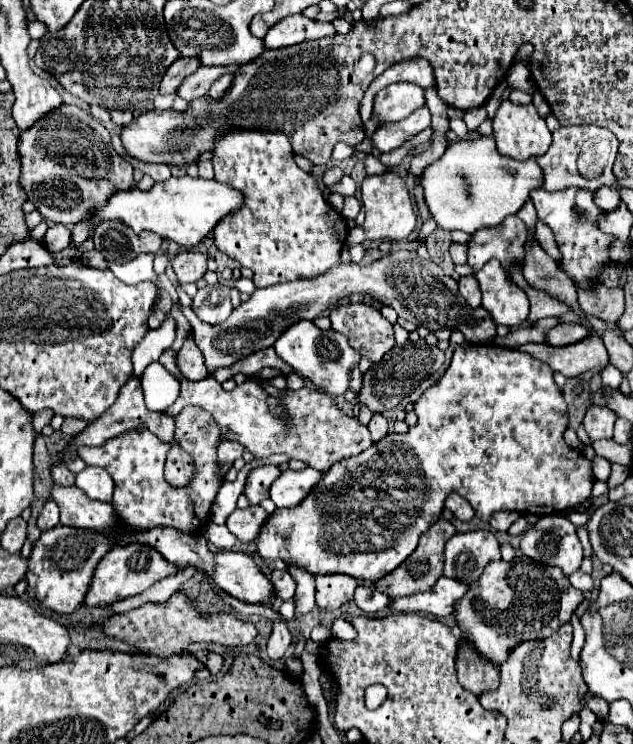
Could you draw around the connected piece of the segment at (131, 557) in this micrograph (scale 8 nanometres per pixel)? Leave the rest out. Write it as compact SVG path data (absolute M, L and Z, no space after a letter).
M131 543L125 547L115 547L103 557L103 561L99 561L99 565L95 569L95 577L91 581L91 587L85 595L83 605L85 607L109 607L121 599L143 593L145 589L149 589L157 581L171 577L175 573L177 573L175 565L167 563L163 557L159 557L159 553L155 549L151 549L147 545Z

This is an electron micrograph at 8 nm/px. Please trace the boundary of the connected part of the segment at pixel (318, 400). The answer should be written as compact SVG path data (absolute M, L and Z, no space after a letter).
M173 351L163 353L163 357L159 357L159 363L171 375L175 375L181 383L181 393L179 393L177 401L169 409L165 409L167 415L175 417L185 405L199 405L205 411L209 411L213 415L213 419L217 421L219 431L221 431L221 441L223 439L239 441L257 459L269 457L273 453L285 453L291 459L301 459L309 467L323 473L333 463L337 463L345 457L353 457L353 455L357 455L357 453L361 453L373 445L373 441L369 437L369 429L365 425L361 425L355 417L349 417L347 413L343 413L335 405L331 395L327 395L319 389L303 387L297 393L289 391L287 397L281 397L281 401L283 401L285 409L289 411L289 417L291 417L291 429L285 429L279 419L269 415L267 403L265 403L267 393L257 383L251 381L251 383L243 383L243 385L235 387L233 391L225 391L221 387L221 383L217 383L213 377L207 377L207 379L197 381L197 383L187 381L179 373L179 369L175 367L175 353Z

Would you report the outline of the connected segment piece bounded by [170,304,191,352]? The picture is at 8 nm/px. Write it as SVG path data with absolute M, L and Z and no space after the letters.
M173 304L170 315L177 321L176 338L170 349L178 352L185 341L188 331L191 329L189 321L184 317L181 310L176 304Z

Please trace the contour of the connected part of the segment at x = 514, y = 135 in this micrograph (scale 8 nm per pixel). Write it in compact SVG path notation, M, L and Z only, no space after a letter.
M509 99L501 101L495 117L493 117L493 137L497 141L497 149L503 155L509 155L517 161L525 161L529 157L543 155L551 145L551 131L545 125L545 119L537 113L535 105L517 105Z

